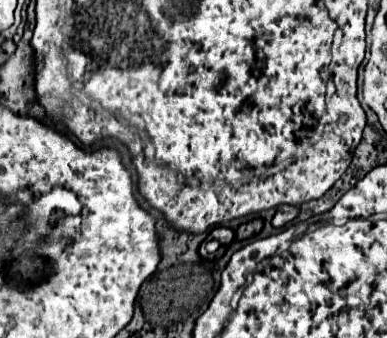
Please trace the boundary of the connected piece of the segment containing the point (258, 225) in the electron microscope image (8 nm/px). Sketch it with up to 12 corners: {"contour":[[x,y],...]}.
{"contour":[[260,219],[236,229],[236,239],[250,239],[262,229]]}

